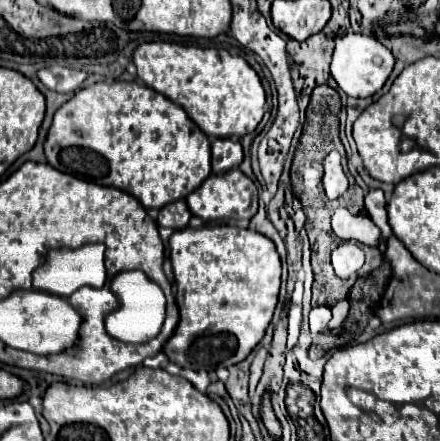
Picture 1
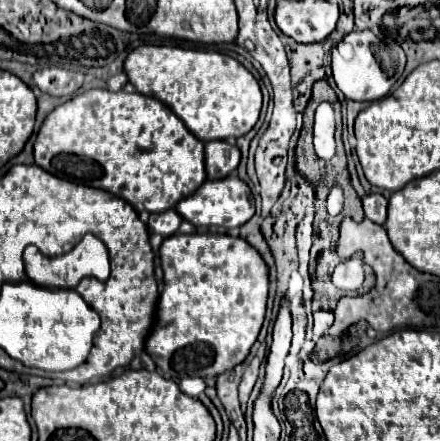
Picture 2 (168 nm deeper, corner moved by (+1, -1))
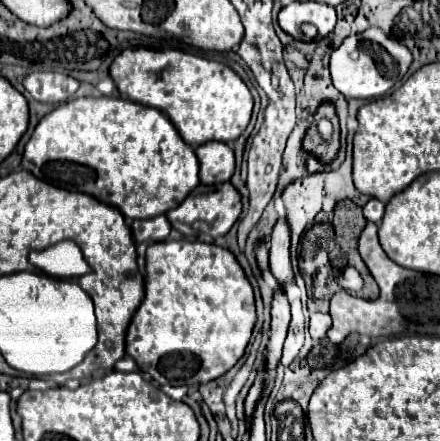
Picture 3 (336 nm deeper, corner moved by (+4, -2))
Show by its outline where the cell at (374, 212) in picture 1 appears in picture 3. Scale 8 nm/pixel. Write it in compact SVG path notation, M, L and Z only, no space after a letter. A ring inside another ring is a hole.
M370 199L366 205L363 207L363 215L372 221L372 223L380 223L382 221L382 215L385 212L385 204L380 203L378 199Z

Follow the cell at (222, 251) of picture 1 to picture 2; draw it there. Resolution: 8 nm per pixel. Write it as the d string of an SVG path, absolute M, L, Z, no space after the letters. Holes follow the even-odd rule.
M193 232L193 234L173 234L163 240L161 244L161 268L165 272L165 288L159 296L159 326L155 326L155 334L151 334L151 342L147 342L147 352L153 358L153 362L163 370L165 378L171 378L175 382L181 382L183 376L199 376L199 378L213 378L223 374L225 370L235 368L241 364L251 346L255 344L259 330L263 326L265 310L267 310L267 294L269 294L269 266L261 258L261 254L243 238L229 236L229 234L213 234L213 232Z

